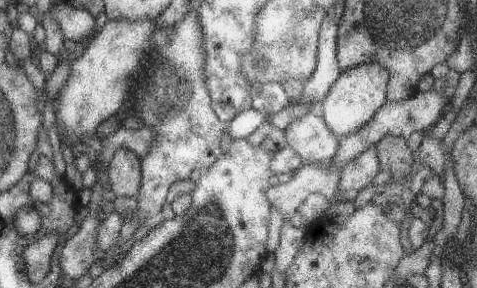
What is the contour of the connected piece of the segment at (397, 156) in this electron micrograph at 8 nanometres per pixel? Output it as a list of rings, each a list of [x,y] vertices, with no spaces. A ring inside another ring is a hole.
[[[385,135],[375,143],[375,153],[379,161],[379,171],[389,169],[391,173],[391,179],[387,183],[403,183],[399,179],[407,175],[413,165],[413,159],[411,159],[413,151],[407,147],[407,141],[403,137]]]

